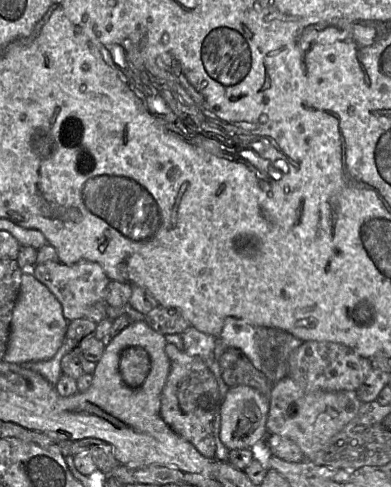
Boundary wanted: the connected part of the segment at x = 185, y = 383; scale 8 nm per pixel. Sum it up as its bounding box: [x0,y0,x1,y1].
[160,343,223,459]

